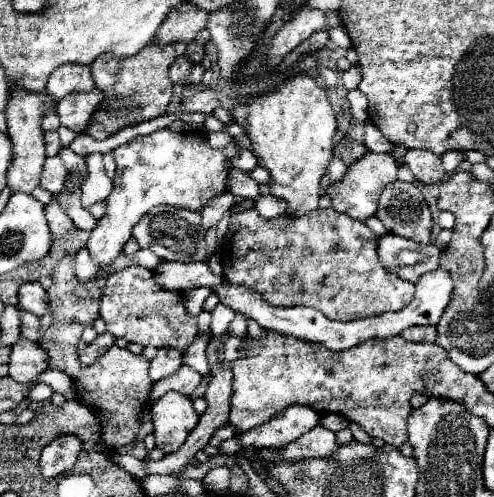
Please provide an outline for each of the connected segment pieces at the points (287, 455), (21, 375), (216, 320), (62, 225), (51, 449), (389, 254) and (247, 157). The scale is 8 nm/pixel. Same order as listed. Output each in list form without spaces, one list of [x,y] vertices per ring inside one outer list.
[[[315,426],[299,440],[287,444],[287,448],[261,450],[261,460],[265,464],[271,464],[271,462],[297,462],[297,460],[309,460],[309,458],[331,458],[337,448],[339,444],[337,444],[335,432],[323,426]]]
[[[19,338],[19,342],[11,348],[9,376],[21,384],[31,384],[41,372],[49,368],[47,358],[47,352],[37,342]]]
[[[217,304],[217,308],[211,312],[213,320],[211,320],[211,334],[213,336],[221,336],[227,332],[229,328],[229,322],[233,320],[235,312],[231,308],[227,308],[225,304]]]
[[[53,200],[47,208],[45,208],[45,216],[47,216],[47,222],[49,222],[49,228],[51,228],[51,236],[53,240],[59,240],[63,238],[67,232],[75,232],[75,224],[73,220],[61,210],[59,202]]]
[[[63,435],[53,440],[41,452],[39,465],[43,478],[51,480],[71,470],[81,452],[81,440],[73,435]]]
[[[391,232],[379,236],[377,244],[379,262],[389,272],[413,284],[419,280],[419,276],[439,266],[441,250],[435,244],[419,244],[415,240],[407,240]]]
[[[241,148],[239,154],[232,159],[232,166],[244,172],[253,170],[257,165],[257,159],[253,153],[243,148]]]

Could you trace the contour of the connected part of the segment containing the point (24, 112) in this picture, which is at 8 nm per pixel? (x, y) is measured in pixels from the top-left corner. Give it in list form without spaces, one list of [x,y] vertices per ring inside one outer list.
[[[17,90],[7,104],[5,116],[7,116],[7,136],[13,146],[13,158],[7,172],[7,186],[11,192],[27,192],[31,194],[39,186],[43,162],[45,162],[45,142],[43,142],[43,130],[41,120],[47,110],[53,110],[55,102],[49,94],[29,94],[25,90]]]

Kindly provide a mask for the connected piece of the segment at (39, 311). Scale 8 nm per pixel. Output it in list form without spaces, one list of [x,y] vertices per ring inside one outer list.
[[[25,282],[19,288],[19,308],[27,310],[35,316],[43,316],[49,312],[49,296],[39,282]]]

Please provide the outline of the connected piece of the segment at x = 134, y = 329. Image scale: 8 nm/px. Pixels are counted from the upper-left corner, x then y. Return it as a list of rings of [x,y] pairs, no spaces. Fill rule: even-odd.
[[[131,266],[107,278],[101,298],[101,318],[105,320],[109,334],[141,346],[169,346],[185,352],[197,336],[197,318],[187,314],[183,294],[163,290],[153,280],[153,272],[141,266]]]

